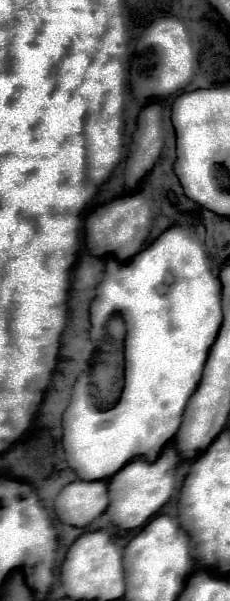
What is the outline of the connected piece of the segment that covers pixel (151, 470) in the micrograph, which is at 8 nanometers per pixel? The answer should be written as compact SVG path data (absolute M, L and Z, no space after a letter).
M167 445L155 463L149 463L147 459L137 457L131 463L127 463L115 477L111 477L107 513L119 535L127 535L129 531L145 525L145 521L149 521L155 513L159 513L159 509L169 501L173 493L173 481L175 481L173 471L177 463L179 463L179 457L175 447Z

